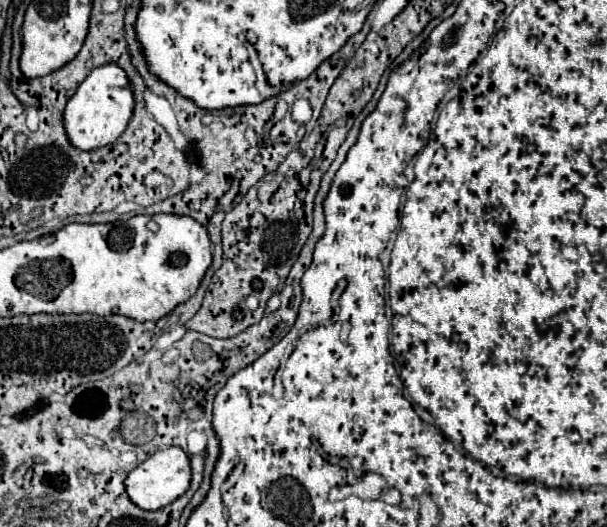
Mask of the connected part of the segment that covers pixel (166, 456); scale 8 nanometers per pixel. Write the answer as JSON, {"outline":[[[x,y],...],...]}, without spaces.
{"outline":[[[172,445],[168,449],[156,451],[144,463],[140,463],[134,471],[130,471],[128,479],[126,479],[126,491],[138,507],[142,507],[146,511],[154,511],[154,509],[170,505],[180,495],[184,495],[190,487],[190,479],[192,479],[190,457],[184,453],[182,447]]]}

